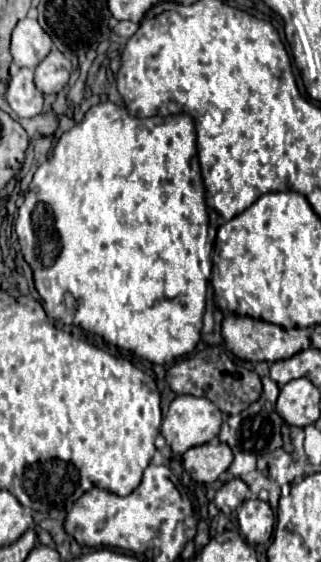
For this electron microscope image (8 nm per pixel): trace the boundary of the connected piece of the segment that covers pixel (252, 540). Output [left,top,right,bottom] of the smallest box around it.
[239,500,275,544]

